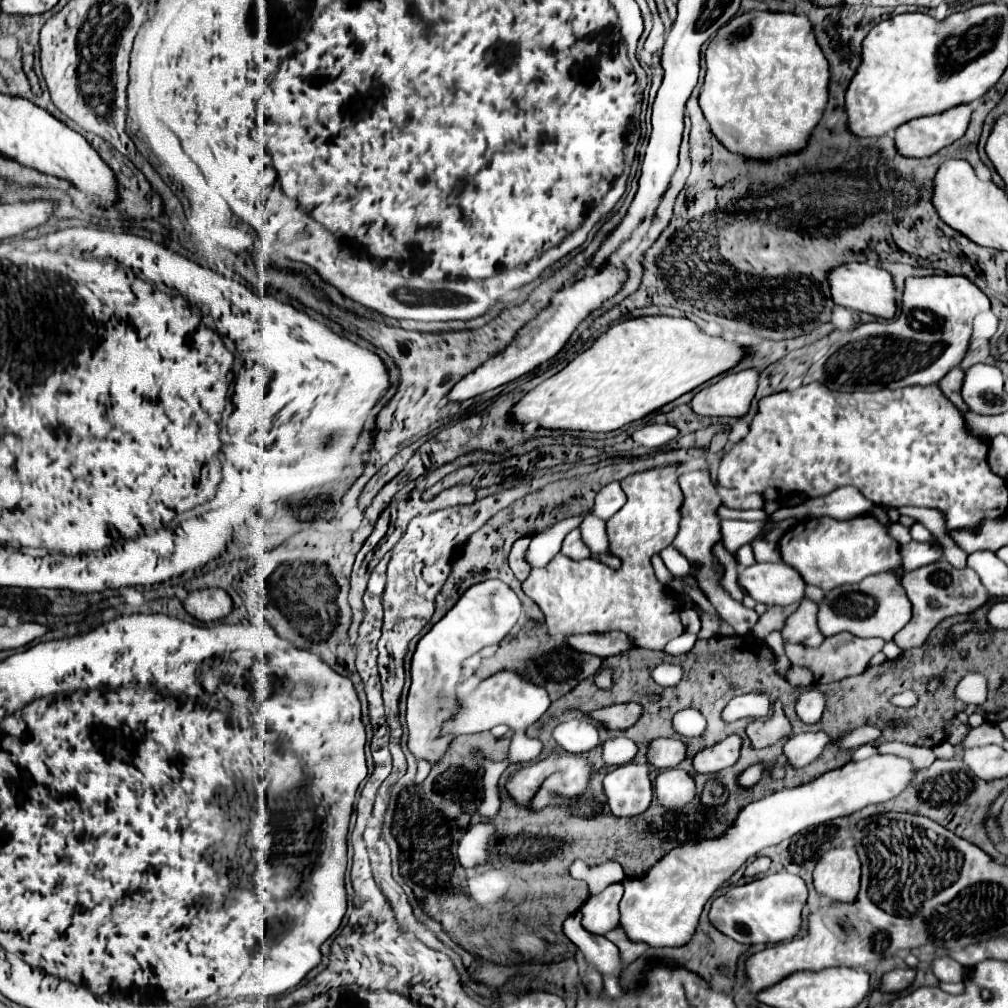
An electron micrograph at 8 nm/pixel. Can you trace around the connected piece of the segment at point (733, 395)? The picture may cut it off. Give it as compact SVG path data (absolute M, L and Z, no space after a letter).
M747 369L741 373L727 373L717 383L701 389L691 407L697 415L703 417L743 417L749 411L751 399L757 391L757 377L755 369Z

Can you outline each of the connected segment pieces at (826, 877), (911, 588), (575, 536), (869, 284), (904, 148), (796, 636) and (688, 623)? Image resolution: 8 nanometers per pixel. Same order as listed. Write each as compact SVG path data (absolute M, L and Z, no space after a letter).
M831 849L815 865L813 885L833 903L853 903L859 895L859 875L861 863L855 849Z
M939 559L937 563L923 565L919 569L913 569L901 577L901 585L907 591L907 597L913 605L913 619L895 635L895 643L903 649L921 647L935 625L939 625L943 619L953 615L969 615L977 611L985 601L985 589L979 583L979 577L971 569L957 571L951 567L945 559Z
M573 529L565 541L563 541L563 549L561 549L563 555L571 557L571 559L587 559L591 553L589 553L589 547L583 543L581 539L581 531L579 529Z
M847 263L837 267L829 273L831 279L831 295L837 305L849 307L853 311L863 311L873 317L893 319L897 313L897 299L895 299L895 281L893 275L885 269L877 267L875 263Z
M965 103L939 115L911 119L895 131L895 145L901 155L929 157L965 135L971 113L973 107Z
M803 599L797 611L785 619L785 625L781 629L783 645L795 643L805 647L819 647L819 643L823 641L823 635L817 629L815 613L817 613L817 605L809 599Z
M683 611L681 613L681 623L683 623L687 633L697 635L701 631L701 619L699 619L699 615L695 611Z

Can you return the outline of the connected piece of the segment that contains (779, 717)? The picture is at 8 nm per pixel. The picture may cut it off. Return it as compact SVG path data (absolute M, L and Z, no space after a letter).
M781 701L773 705L773 713L765 719L755 719L747 725L747 735L753 747L767 747L777 743L783 737L791 735L791 723L783 713Z

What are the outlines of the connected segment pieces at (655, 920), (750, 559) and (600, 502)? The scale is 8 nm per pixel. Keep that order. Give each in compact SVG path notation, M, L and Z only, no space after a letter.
M875 755L863 761L849 761L821 777L791 789L775 791L749 803L717 839L689 839L663 855L643 877L625 879L625 895L619 903L621 925L629 939L645 941L651 947L685 945L699 921L707 899L751 857L769 845L777 845L799 831L825 821L851 815L867 805L897 797L913 777L909 761L895 755Z
M747 543L743 545L739 551L737 551L737 561L741 567L751 567L755 563L755 553L753 553L753 547Z
M613 481L613 483L605 485L605 487L599 491L599 495L595 497L593 515L597 515L599 519L607 521L607 519L611 519L623 505L625 505L625 493L623 493L619 481Z

